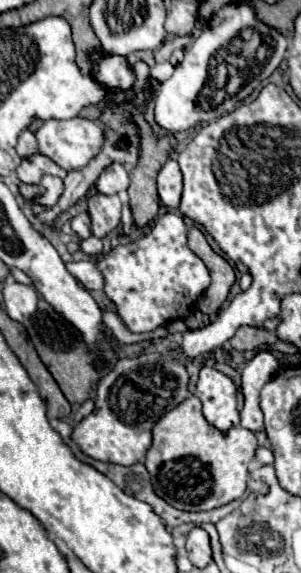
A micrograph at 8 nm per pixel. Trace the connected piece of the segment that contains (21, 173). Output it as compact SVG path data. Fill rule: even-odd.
M40 152L22 158L20 166L16 168L16 178L20 182L24 182L24 184L40 184L40 178L44 174L52 174L52 176L64 178L66 170L60 168L52 158L40 154Z

